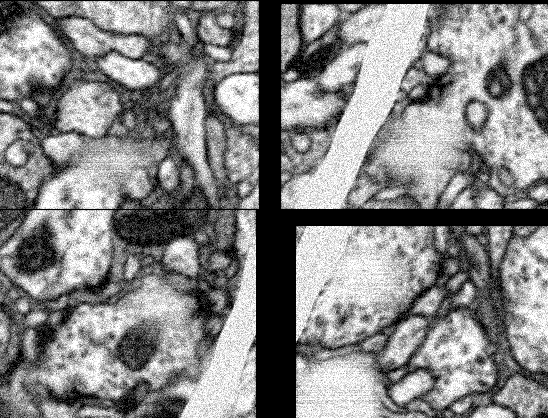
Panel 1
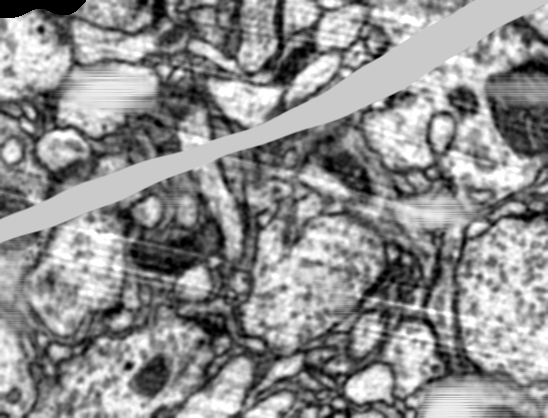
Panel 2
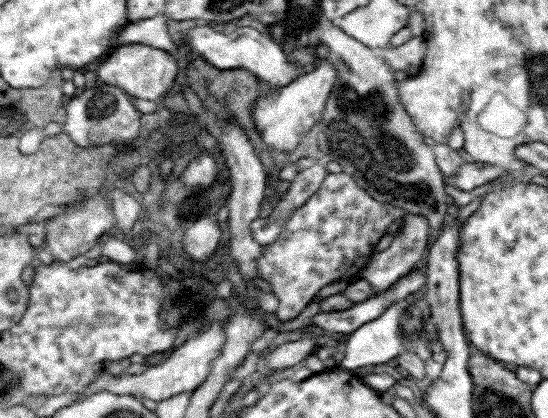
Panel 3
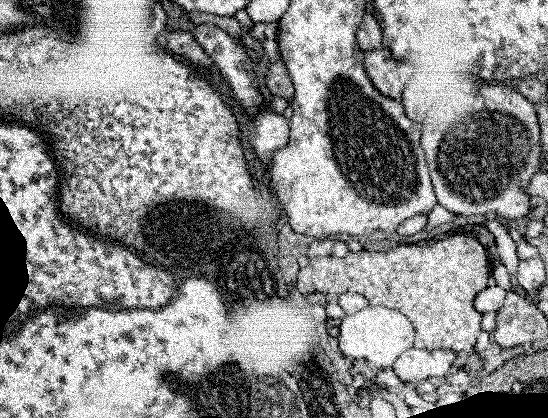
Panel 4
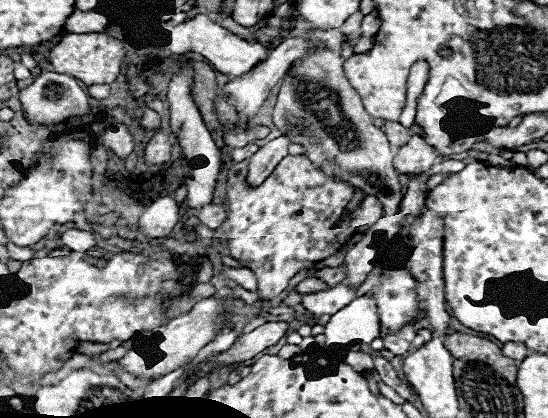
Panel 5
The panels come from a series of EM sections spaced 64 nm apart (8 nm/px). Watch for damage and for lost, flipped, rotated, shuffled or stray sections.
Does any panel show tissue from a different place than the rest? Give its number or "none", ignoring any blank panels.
4

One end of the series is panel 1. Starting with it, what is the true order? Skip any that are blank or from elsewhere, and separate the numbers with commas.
1, 2, 5, 3

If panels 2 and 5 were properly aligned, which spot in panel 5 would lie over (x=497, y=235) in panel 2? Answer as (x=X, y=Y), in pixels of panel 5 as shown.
(x=465, y=185)

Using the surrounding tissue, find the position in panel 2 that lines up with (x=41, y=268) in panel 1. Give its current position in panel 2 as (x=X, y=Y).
(x=59, y=299)

